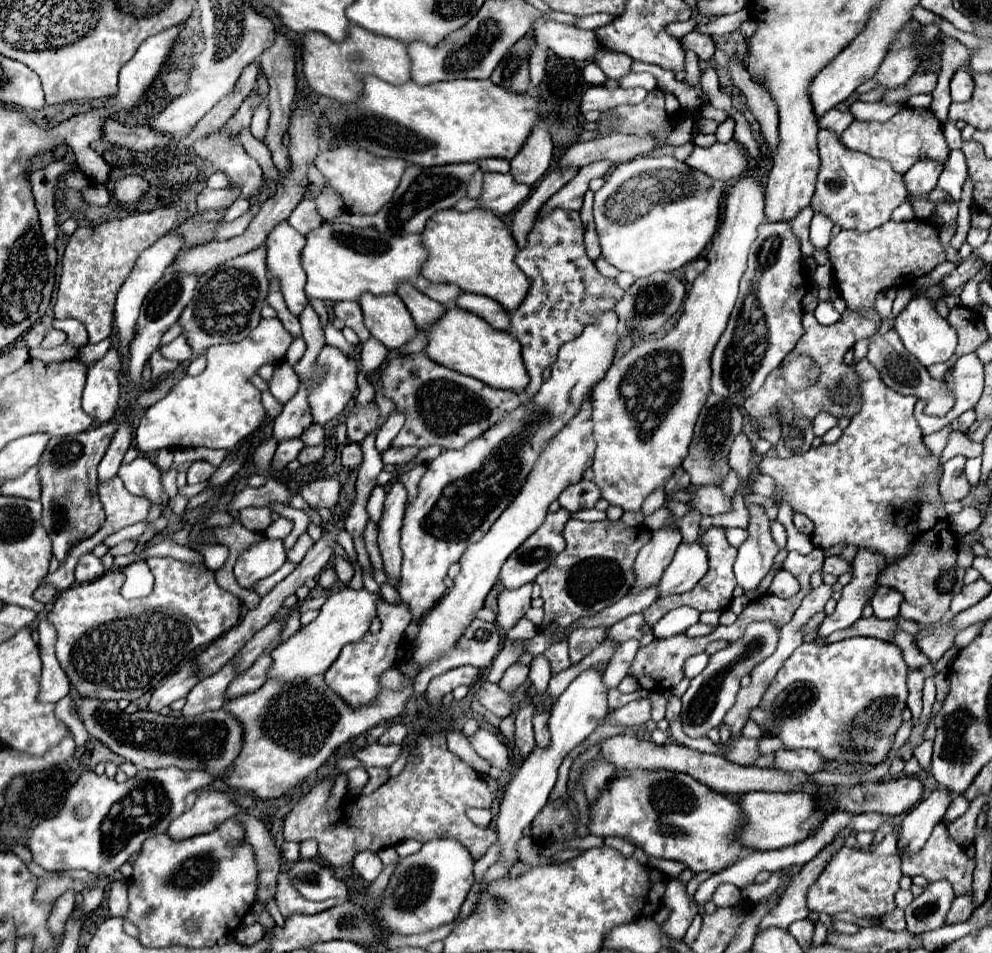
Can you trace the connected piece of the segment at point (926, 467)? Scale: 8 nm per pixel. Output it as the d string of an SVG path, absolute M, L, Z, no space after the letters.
M867 359L857 363L855 369L859 369L861 407L841 439L833 445L823 443L819 447L811 447L807 453L791 455L787 459L763 457L759 471L775 479L775 495L771 499L777 505L789 503L795 513L803 513L813 519L815 531L811 541L815 547L827 551L839 543L845 543L855 545L857 549L871 549L885 557L887 567L889 563L903 559L903 555L909 555L915 537L907 533L907 525L911 523L913 513L917 513L925 503L933 503L937 507L937 519L947 519L937 489L937 473L941 463L939 457L933 455L923 443L923 433L913 417L913 395L905 397L889 389Z

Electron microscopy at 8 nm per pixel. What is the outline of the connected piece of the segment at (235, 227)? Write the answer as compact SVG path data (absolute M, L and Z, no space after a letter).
M255 201L249 211L245 215L241 215L239 219L235 219L233 223L225 223L221 221L215 229L215 239L217 241L225 241L225 239L231 239L231 237L237 237L237 235L243 235L243 231L249 227L251 219L259 213L259 207L261 207L261 201Z

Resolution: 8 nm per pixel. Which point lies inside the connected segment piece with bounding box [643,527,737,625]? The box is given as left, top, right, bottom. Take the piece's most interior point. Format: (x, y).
(713, 593)

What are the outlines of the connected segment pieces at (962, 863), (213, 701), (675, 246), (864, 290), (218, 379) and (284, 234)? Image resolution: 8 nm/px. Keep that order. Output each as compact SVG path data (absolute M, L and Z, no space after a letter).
M943 823L935 825L931 837L923 845L921 851L915 855L905 855L903 865L901 865L905 875L923 875L929 883L947 879L953 885L955 895L971 895L971 881L973 881L973 869L975 869L975 859L965 853L965 849L959 843L953 843L951 835L947 833L947 827Z
M227 663L221 671L215 675L199 681L187 695L187 703L181 709L183 717L195 717L211 709L221 709L223 707L223 693L227 685L237 677L233 671L233 663Z
M643 155L617 165L609 173L605 185L595 193L593 215L601 239L601 255L619 271L629 271L635 277L647 277L657 271L675 271L687 265L713 241L719 227L719 203L725 189L725 181L711 179L675 157Z
M921 219L887 221L883 227L867 233L841 231L835 239L831 239L829 255L835 269L837 291L845 299L849 309L873 307L875 295L881 289L907 287L945 261L937 231L931 223Z
M273 317L261 319L259 325L239 343L209 347L205 371L197 377L185 375L161 401L145 411L135 431L135 447L145 455L159 449L183 447L235 449L265 421L261 391L249 383L249 377L265 363L275 365L283 361L291 341L293 337L285 331L281 321Z
M287 221L279 223L265 241L267 269L279 279L285 303L295 317L299 317L309 303L303 291L305 271L299 261L303 245L305 237L295 231Z

